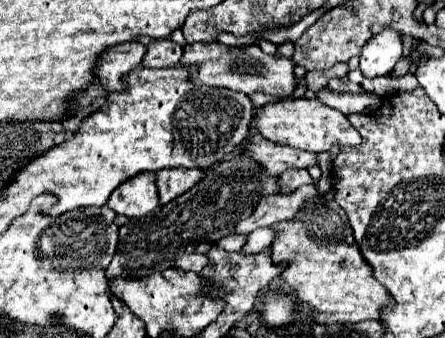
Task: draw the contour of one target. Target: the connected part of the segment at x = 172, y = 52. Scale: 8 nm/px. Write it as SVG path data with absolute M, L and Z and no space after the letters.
M157 39L147 47L141 67L151 67L151 69L175 67L181 61L181 57L183 49L179 45L175 45L171 39Z

